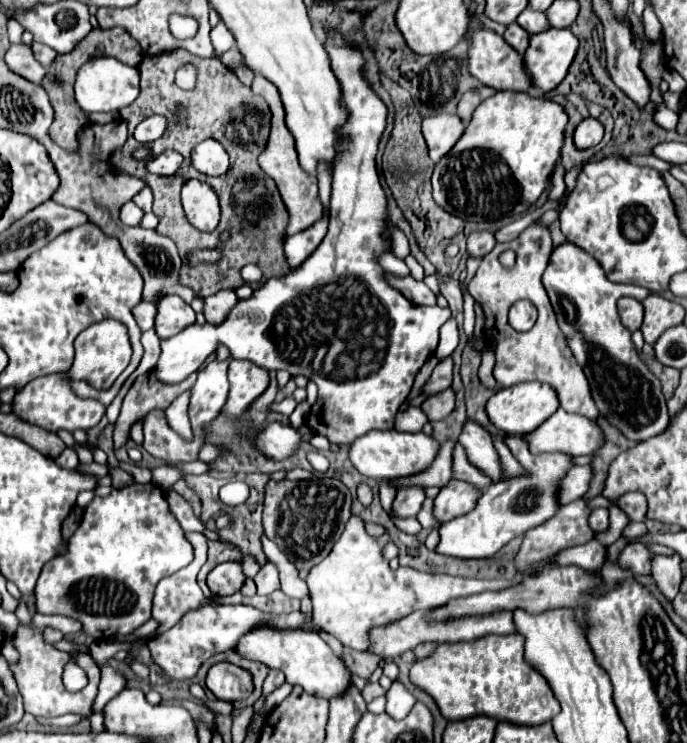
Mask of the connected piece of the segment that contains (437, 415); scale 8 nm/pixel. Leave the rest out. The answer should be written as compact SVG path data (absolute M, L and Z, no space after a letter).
M446 388L446 390L438 392L438 394L432 394L430 398L426 398L422 402L420 408L428 416L428 420L446 418L454 410L454 392L452 392L452 388Z

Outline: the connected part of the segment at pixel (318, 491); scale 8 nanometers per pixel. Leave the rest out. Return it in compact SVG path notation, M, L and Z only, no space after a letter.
M314 476L310 480L298 482L270 480L266 484L262 514L264 534L278 544L278 548L288 556L288 560L296 564L300 578L304 578L310 566L328 556L328 552L340 538L348 518L352 516L350 506L352 506L350 490L336 478Z

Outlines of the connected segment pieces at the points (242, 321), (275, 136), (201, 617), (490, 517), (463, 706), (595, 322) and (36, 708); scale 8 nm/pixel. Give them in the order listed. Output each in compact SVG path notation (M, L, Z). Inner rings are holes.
M324 38L326 46L328 46L328 54L332 58L332 68L336 72L336 78L340 80L342 84L342 102L344 106L348 108L350 112L350 122L342 126L342 144L338 148L338 158L336 158L336 166L334 166L334 176L332 176L332 200L330 200L330 226L328 226L328 234L324 236L322 244L316 248L316 252L304 262L304 266L300 266L300 270L294 270L290 274L286 274L284 278L270 278L268 282L264 282L258 290L254 290L252 298L248 300L238 300L238 304L232 308L230 316L226 318L226 322L222 322L220 326L212 326L212 324L192 324L188 326L188 330L182 330L180 334L176 334L176 338L168 338L168 340L162 340L162 352L160 352L160 358L158 358L158 368L156 368L156 376L160 382L164 384L176 384L176 382L182 382L184 378L188 378L192 372L200 370L202 362L212 354L212 350L218 348L218 342L224 342L228 348L230 348L230 354L234 358L246 358L246 360L252 360L256 366L262 366L266 370L288 370L292 376L296 374L302 374L306 376L308 380L314 380L316 386L318 386L318 401L311 407L310 414L304 422L304 426L310 428L312 434L320 434L320 436L326 436L332 444L350 444L352 438L358 438L360 434L366 434L368 430L372 428L378 428L378 430L386 430L386 428L392 428L394 424L394 416L400 408L400 404L408 398L410 390L412 390L412 384L414 384L414 378L418 374L418 370L422 368L422 364L426 362L426 358L432 356L432 352L436 350L438 346L438 330L440 326L452 316L450 308L440 308L440 306L414 306L410 304L410 300L406 300L398 290L394 290L386 280L384 280L384 270L378 266L376 262L376 256L386 252L388 250L388 240L384 236L384 226L386 226L386 218L388 218L388 212L386 212L386 196L384 196L384 190L378 182L378 172L376 172L376 162L374 162L374 156L376 156L376 150L378 150L378 140L382 136L382 130L386 126L386 106L382 104L382 100L370 90L370 86L366 84L366 80L362 78L362 56L360 52L344 46L344 42L340 42L340 38Z
M256 74L254 82L252 82L252 92L260 94L268 102L270 112L272 112L270 136L268 136L266 148L262 150L258 162L260 162L260 168L276 182L278 192L282 196L282 202L284 202L284 206L288 210L290 220L288 220L288 228L286 228L286 234L284 234L284 238L288 238L288 236L292 236L296 232L302 232L302 230L314 226L322 218L322 206L318 202L318 186L316 186L314 178L308 178L308 174L304 174L304 170L300 170L296 150L294 150L294 138L288 134L288 128L284 126L284 108L282 108L276 86L272 86L272 82L268 82L264 76Z
M301 600L301 610L294 610L294 612L290 612L290 614L270 614L270 612L262 612L262 610L258 610L258 608L254 608L254 606L224 606L224 604L212 604L212 606L204 606L204 608L198 608L198 610L190 610L190 612L186 612L184 616L182 616L182 620L176 624L176 626L172 626L170 630L166 630L164 634L160 634L158 638L150 638L148 640L148 648L150 648L150 654L152 654L152 660L160 666L160 670L162 670L162 678L166 678L168 682L176 682L176 680L190 680L190 678L194 678L196 676L196 672L200 670L200 666L202 666L202 662L204 660L208 660L212 654L218 654L218 652L226 652L226 650L230 650L230 648L234 648L238 642L240 642L240 638L242 636L246 636L248 632L252 632L252 630L256 630L256 628L260 628L260 626L272 626L274 630L314 630L314 632L318 632L320 634L320 626L314 622L314 618L312 618L312 614L304 614L302 612L302 600Z
M504 436L504 444L510 448L510 452L528 474L518 478L502 478L482 490L482 496L478 498L474 510L440 526L440 544L436 546L436 552L456 558L488 558L512 538L522 536L526 530L544 524L558 512L560 482L574 466L572 456L564 452L532 454L530 444L524 436Z
M520 634L438 644L428 658L414 662L410 668L410 682L434 698L446 720L464 720L484 714L512 724L538 726L550 722L560 712L560 704L548 682L526 666L524 640Z
M564 242L552 250L544 272L544 288L558 316L558 324L590 382L598 410L628 440L642 442L652 438L652 434L660 434L660 430L668 426L668 410L660 392L660 382L634 350L630 332L620 326L616 312L616 302L620 298L631 296L642 301L650 292L636 284L610 282L596 258L572 242Z
M40 613L32 616L32 622L34 622L36 630L28 630L28 628L20 626L18 632L16 632L16 638L14 638L14 646L20 652L20 660L18 660L16 666L12 666L12 670L16 674L16 682L18 682L20 694L24 698L24 710L34 714L34 716L44 716L44 718L56 718L56 716L64 716L64 714L90 716L92 714L92 704L94 704L94 698L96 698L96 692L98 692L98 682L100 682L100 670L98 670L96 662L88 654L74 654L74 652L54 650L54 646L46 644L44 638L42 638L42 630L46 627L59 629L63 635L72 635L82 630L81 623L69 617ZM68 662L78 662L84 668L84 672L88 676L88 684L83 690L68 692L64 688L62 672L64 672L64 666Z

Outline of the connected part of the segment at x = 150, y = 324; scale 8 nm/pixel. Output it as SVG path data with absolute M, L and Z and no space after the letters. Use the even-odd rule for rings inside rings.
M140 302L138 306L134 306L132 314L134 314L142 332L154 328L154 318L156 318L156 304L154 302Z

